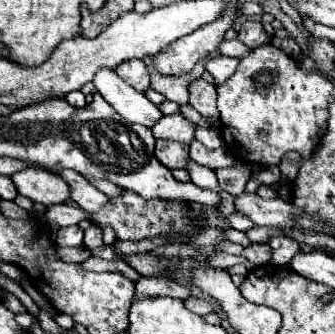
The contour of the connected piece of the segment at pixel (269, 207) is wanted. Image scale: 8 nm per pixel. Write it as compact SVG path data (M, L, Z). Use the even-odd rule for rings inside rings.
M243 193L235 197L235 207L239 213L249 215L255 225L269 225L269 227L287 227L295 225L293 217L299 213L289 201L277 199L261 199L257 193Z

